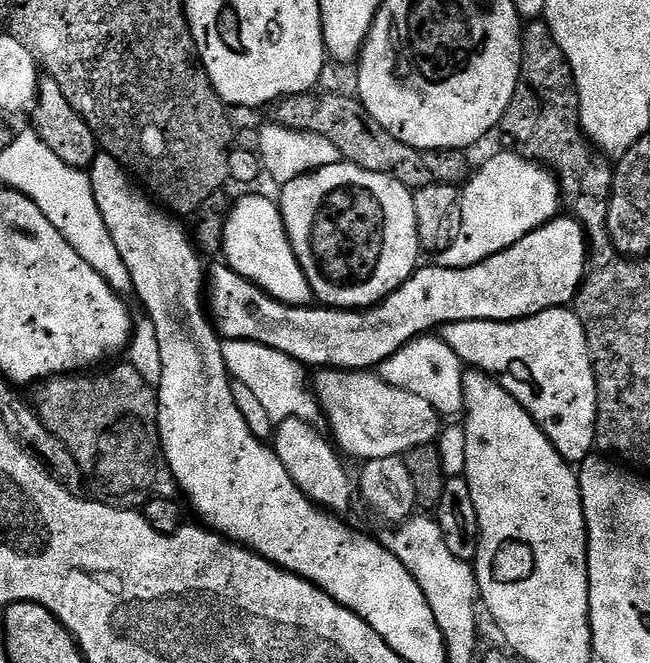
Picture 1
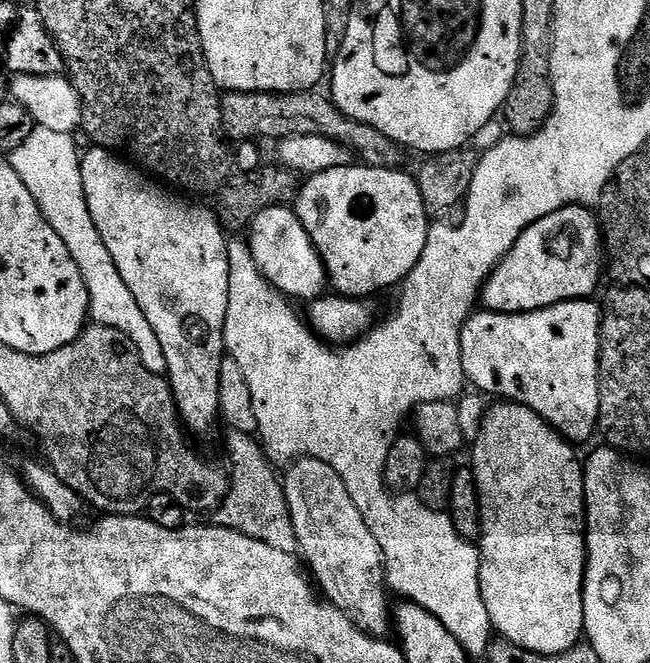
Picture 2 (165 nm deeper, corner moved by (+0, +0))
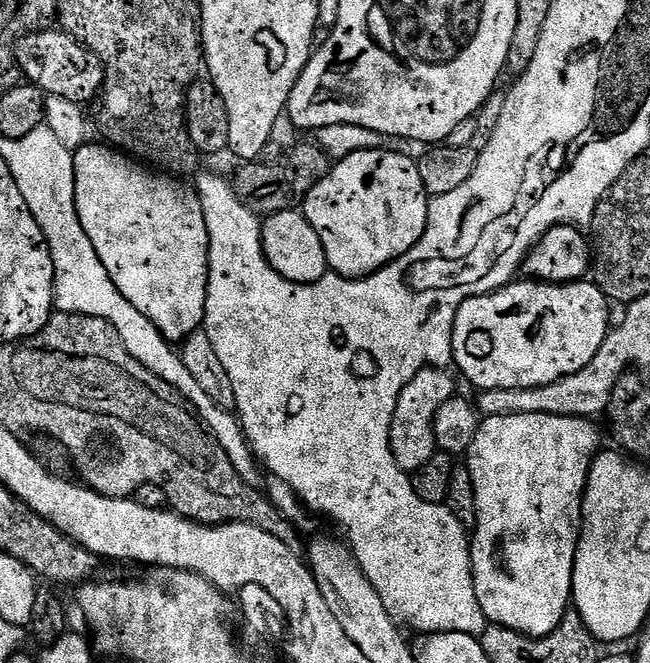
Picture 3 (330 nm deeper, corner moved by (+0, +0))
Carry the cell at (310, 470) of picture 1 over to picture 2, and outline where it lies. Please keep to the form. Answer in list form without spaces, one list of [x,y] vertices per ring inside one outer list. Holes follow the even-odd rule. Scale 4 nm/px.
[[[309,456],[292,461],[285,472],[288,473],[283,473],[282,483],[286,502],[290,506],[290,518],[294,522],[294,534],[298,538],[298,552],[310,572],[312,567],[311,575],[314,580],[316,575],[315,583],[318,588],[320,583],[319,591],[326,597],[327,603],[345,612],[354,626],[358,626],[369,636],[387,637],[387,632],[390,632],[390,592],[384,575],[384,555],[374,534],[370,534],[370,526],[366,526],[362,514],[358,514],[358,506],[354,506],[350,490],[346,490],[346,482],[342,482],[340,475],[326,466],[326,462]]]

